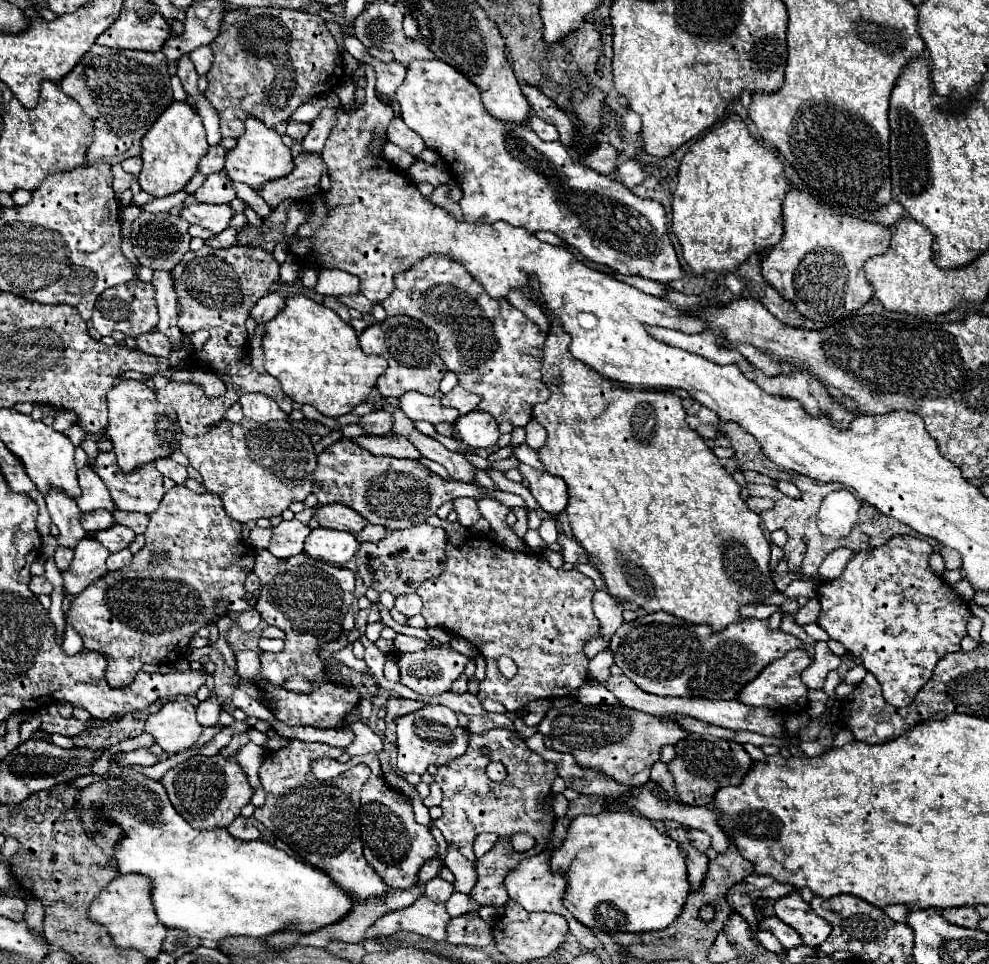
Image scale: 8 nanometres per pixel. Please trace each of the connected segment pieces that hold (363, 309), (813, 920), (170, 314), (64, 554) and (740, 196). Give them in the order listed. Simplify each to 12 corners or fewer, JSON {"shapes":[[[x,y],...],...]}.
{"shapes":[[[362,293],[338,295],[338,299],[360,313],[370,313],[372,301]],[[798,891],[774,903],[776,917],[820,947],[832,927]],[[154,271],[158,331],[180,345],[176,291],[168,271]],[[64,547],[56,549],[56,567],[66,571],[70,567],[74,551]],[[740,115],[692,143],[672,231],[694,275],[782,239],[790,185]]]}

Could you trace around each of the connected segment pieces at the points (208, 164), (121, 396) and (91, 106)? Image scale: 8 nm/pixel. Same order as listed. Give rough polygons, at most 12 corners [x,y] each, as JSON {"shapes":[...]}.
{"shapes":[[[220,143],[200,159],[202,175],[222,171],[228,149]],[[142,381],[108,391],[108,431],[124,473],[180,447],[172,407]],[[94,45],[60,81],[88,163],[140,155],[174,101],[166,55]]]}

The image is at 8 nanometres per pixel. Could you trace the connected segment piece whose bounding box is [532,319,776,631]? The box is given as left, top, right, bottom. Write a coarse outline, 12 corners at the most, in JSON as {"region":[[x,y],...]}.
{"region":[[550,319],[544,467],[606,591],[722,631],[770,545],[672,391]]}

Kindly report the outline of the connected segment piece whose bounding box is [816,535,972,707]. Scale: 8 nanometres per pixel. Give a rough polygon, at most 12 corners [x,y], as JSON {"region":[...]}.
{"region":[[910,535],[818,583],[818,625],[910,705],[968,603]]}

